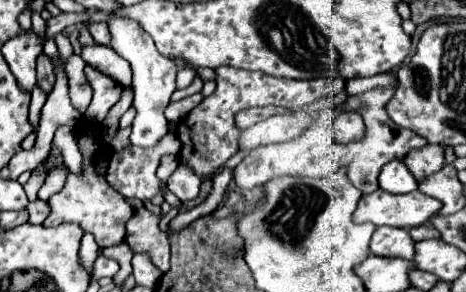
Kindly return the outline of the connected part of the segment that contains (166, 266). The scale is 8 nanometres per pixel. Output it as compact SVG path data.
M132 204L136 214L126 224L126 243L134 253L148 251L152 263L162 272L170 270L168 233L159 229L160 218L142 204Z

